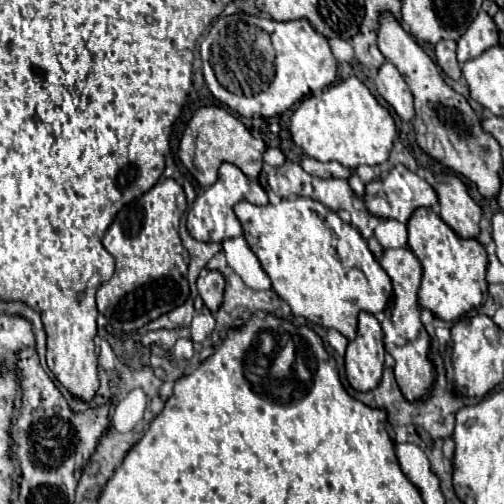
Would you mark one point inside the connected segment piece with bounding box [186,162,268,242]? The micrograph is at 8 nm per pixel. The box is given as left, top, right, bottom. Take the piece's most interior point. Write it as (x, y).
(211, 219)

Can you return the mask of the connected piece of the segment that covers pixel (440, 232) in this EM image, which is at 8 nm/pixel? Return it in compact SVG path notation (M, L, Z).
M418 208L407 222L407 245L420 260L424 276L418 290L418 304L430 310L434 316L450 322L468 314L474 308L480 308L488 284L484 280L488 256L486 248L478 240L462 240L454 234L454 230L442 222L432 208Z

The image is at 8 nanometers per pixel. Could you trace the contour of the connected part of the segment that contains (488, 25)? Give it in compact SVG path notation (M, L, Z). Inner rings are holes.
M480 12L476 20L470 24L470 28L464 32L464 36L458 40L458 62L464 64L472 58L478 58L484 50L496 44L498 44L498 28L486 12Z

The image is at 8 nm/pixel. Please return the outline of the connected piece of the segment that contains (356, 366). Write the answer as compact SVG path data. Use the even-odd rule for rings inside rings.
M370 312L358 314L358 334L346 348L346 380L358 392L374 390L382 378L384 344L380 322Z

